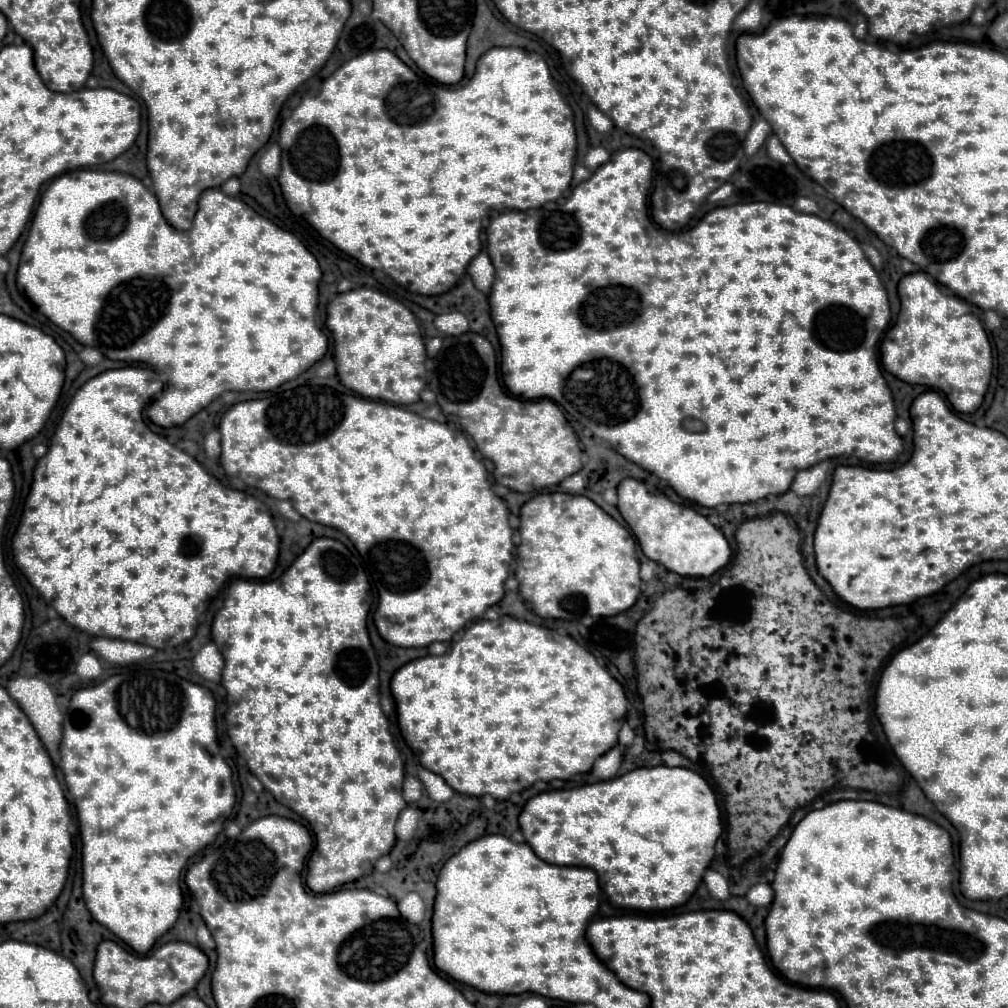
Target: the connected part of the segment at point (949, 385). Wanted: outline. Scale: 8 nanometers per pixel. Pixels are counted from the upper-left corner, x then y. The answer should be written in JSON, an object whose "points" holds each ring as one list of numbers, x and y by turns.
{"points":[[926,273,901,277,897,285,901,311,897,323,881,341,881,365,905,383,927,385,941,391,959,413,975,413,989,387,993,357,987,333,981,321,969,313,969,307,957,299,943,295]]}

